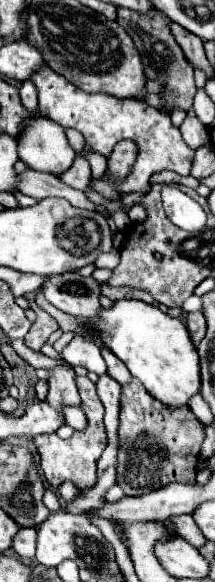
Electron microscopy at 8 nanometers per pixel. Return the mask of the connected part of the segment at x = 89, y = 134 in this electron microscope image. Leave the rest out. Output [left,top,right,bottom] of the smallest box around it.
[32,65,194,195]

